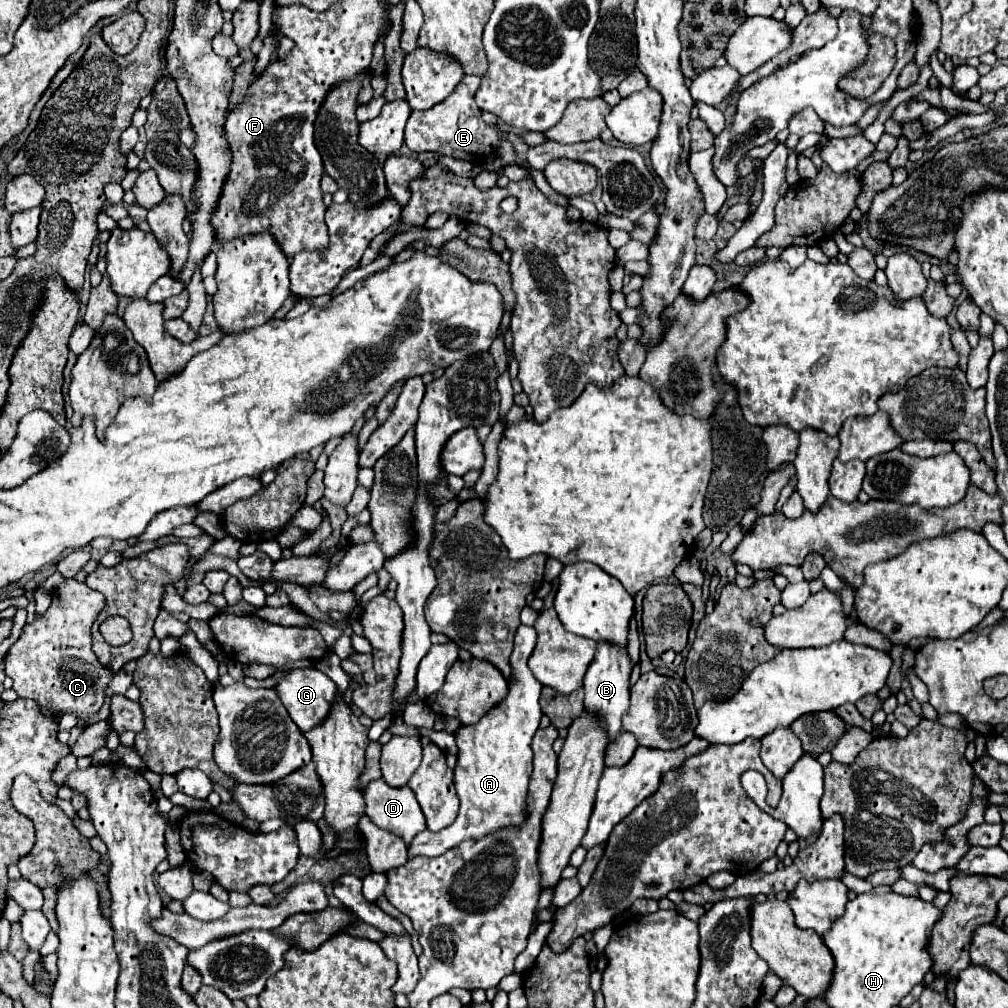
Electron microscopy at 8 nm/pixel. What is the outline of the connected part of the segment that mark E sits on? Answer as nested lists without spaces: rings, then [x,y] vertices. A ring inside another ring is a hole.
[[[464,76],[462,82],[458,84],[458,88],[450,94],[450,98],[442,100],[438,106],[432,106],[430,110],[412,112],[412,116],[406,124],[404,144],[414,154],[436,152],[440,156],[452,156],[458,160],[484,162],[484,160],[490,160],[498,152],[502,140],[508,140],[508,142],[512,142],[518,158],[526,160],[528,144],[522,140],[522,136],[518,136],[514,132],[504,132],[498,126],[488,126],[482,120],[482,112],[478,110],[476,102],[474,102],[474,94],[476,94],[478,86],[480,86],[478,76]]]

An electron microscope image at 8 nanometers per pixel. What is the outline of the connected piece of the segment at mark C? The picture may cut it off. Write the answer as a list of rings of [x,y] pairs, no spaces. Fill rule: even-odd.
[[[74,578],[56,588],[48,612],[24,626],[22,636],[4,658],[4,672],[14,680],[12,688],[20,698],[32,698],[42,712],[74,714],[80,728],[88,726],[88,720],[102,708],[106,688],[114,678],[114,670],[98,662],[90,638],[92,622],[104,606],[104,594]]]

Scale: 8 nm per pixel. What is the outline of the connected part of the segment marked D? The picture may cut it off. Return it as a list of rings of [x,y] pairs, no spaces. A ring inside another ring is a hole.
[[[372,780],[364,790],[364,798],[368,818],[378,828],[400,836],[406,846],[418,832],[426,830],[424,814],[408,786],[390,788],[384,780]]]

